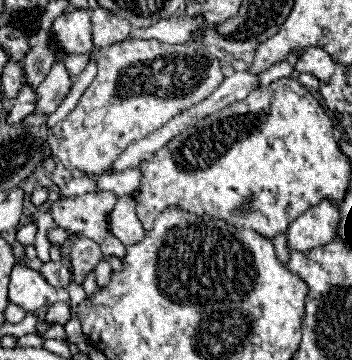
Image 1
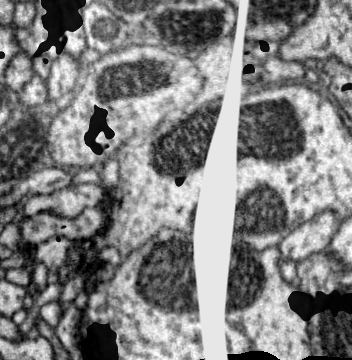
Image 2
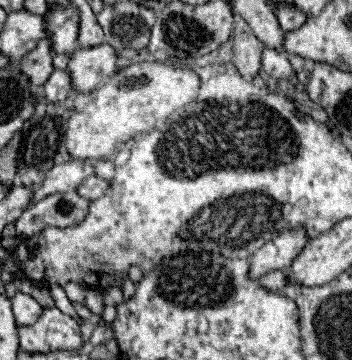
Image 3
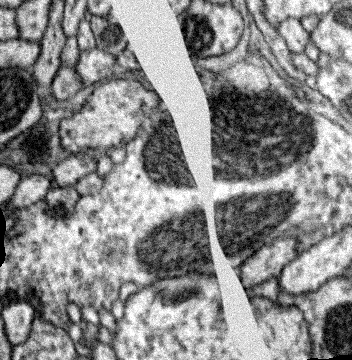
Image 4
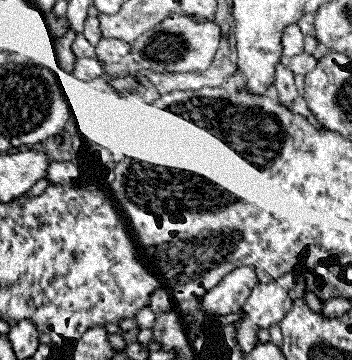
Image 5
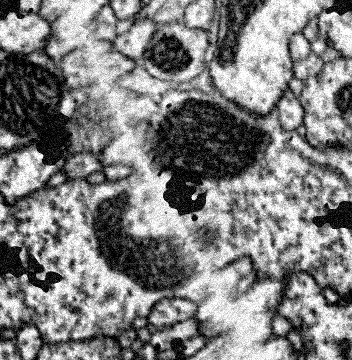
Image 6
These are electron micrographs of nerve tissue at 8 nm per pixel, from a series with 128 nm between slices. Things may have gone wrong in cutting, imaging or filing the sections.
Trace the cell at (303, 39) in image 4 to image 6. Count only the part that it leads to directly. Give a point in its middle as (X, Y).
(299, 47)

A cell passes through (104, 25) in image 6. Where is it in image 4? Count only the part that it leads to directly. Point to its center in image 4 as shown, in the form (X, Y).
(86, 40)

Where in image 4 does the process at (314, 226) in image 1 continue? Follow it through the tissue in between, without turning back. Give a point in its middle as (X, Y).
(266, 264)

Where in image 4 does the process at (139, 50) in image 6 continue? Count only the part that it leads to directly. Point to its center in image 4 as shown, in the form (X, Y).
(92, 66)

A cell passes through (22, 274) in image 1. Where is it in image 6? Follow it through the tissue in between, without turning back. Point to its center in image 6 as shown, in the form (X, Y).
(29, 340)

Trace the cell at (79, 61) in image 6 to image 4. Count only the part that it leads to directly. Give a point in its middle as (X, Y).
(54, 40)

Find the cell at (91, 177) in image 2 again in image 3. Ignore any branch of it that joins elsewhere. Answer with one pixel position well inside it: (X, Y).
(106, 169)

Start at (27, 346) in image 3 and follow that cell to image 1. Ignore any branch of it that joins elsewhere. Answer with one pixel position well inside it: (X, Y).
(14, 315)

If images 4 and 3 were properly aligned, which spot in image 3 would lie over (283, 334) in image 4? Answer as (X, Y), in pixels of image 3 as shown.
(275, 338)

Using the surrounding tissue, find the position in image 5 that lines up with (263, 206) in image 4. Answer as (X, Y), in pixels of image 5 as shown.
(237, 228)

